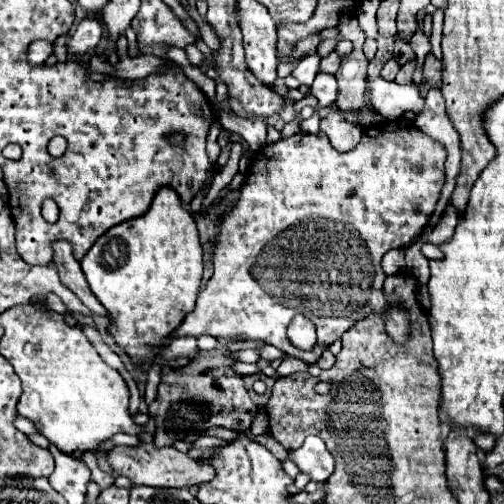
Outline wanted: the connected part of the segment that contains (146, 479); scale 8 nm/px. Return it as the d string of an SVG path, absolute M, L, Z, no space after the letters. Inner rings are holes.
M139 443L137 447L115 447L107 453L107 461L113 471L125 475L133 481L133 485L151 485L151 487L189 487L211 481L213 469L211 465L203 465L197 459L177 451L175 447L155 447L153 443Z

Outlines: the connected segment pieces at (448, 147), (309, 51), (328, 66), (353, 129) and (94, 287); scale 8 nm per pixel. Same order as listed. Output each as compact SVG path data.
M439 87L429 89L429 93L425 97L425 113L419 113L415 117L415 125L425 135L429 135L437 143L441 143L445 147L445 151L447 151L447 161L445 161L447 181L443 185L440 199L429 219L429 224L423 231L423 234L428 235L436 226L442 211L445 209L445 203L449 201L449 197L453 193L455 177L459 173L459 159L461 159L461 151L459 151L459 145L457 145L459 137L457 137L457 131L453 129L447 113L445 113L445 101L441 97Z
M319 35L307 37L307 39L299 41L299 43L295 45L295 51L293 51L293 55L291 55L291 57L285 57L283 61L287 61L287 59L293 59L293 57L299 57L299 55L313 55L313 53L315 53L315 49L317 49L317 45L319 45Z
M331 53L329 57L321 59L321 63L319 63L319 73L329 73L329 75L333 75L333 73L339 69L339 61L341 61L341 57L339 57L337 53Z
M329 113L325 119L321 119L321 131L329 137L329 141L331 141L331 145L337 149L337 151L341 151L341 153L345 153L345 151L351 151L357 143L359 143L359 139L361 139L361 127L357 127L357 125L351 125L351 123L347 123L339 113Z
M161 187L151 207L129 221L105 231L81 261L83 273L95 297L111 315L115 343L135 361L153 359L155 347L175 331L183 317L193 311L203 275L203 249L197 225L171 187Z

